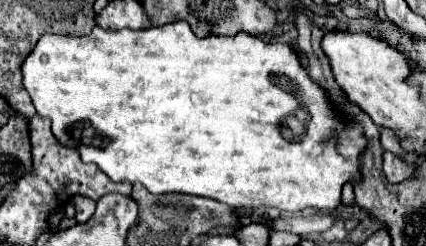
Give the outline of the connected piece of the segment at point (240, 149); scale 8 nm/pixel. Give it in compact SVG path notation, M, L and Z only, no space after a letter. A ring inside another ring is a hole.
M174 21L172 25L160 25L160 27L148 27L148 29L140 29L140 31L130 31L130 29L122 29L122 31L106 31L102 27L94 27L90 35L84 35L84 37L64 37L64 35L44 35L40 37L40 41L36 43L36 47L32 49L32 53L24 59L22 63L22 83L24 83L24 89L28 91L28 95L32 97L32 103L36 107L36 113L44 119L50 119L52 121L52 133L54 137L70 147L70 149L78 149L80 157L84 163L96 163L100 165L100 169L112 179L112 181L130 181L130 183L142 183L150 193L154 195L164 195L164 193L186 193L186 195L200 195L200 197L208 197L208 199L216 199L220 203L226 203L230 205L232 209L238 209L238 207L246 207L246 209L258 209L262 205L270 205L270 207L278 207L282 211L300 211L304 207L314 207L314 209L336 209L340 205L340 193L342 193L342 187L344 183L348 181L356 181L356 173L358 173L358 155L360 155L360 149L364 149L366 145L366 137L362 133L360 127L346 127L344 123L340 123L340 119L336 117L326 93L310 79L310 75L306 73L306 69L300 65L296 53L284 45L284 43L264 43L260 37L252 37L248 33L238 33L234 37L206 37L206 39L200 39L192 33L190 25L186 21Z

